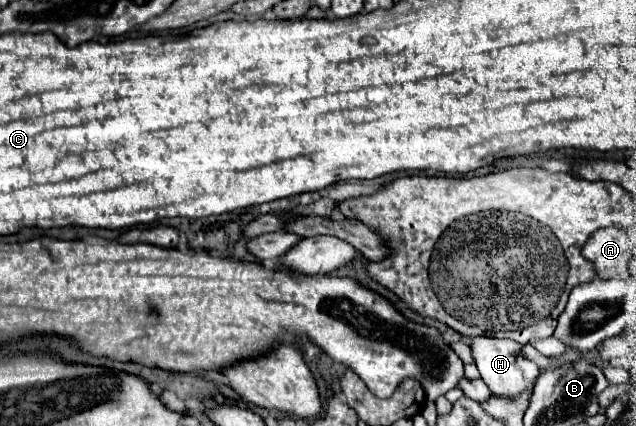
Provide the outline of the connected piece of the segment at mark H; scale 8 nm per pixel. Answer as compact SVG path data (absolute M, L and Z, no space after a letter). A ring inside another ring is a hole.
M480 336L480 338L470 338L470 350L472 350L474 364L478 366L480 376L486 382L486 386L492 390L492 394L498 394L498 396L520 394L522 390L532 388L540 374L540 368L534 362L522 358L520 344L516 344L516 342Z

